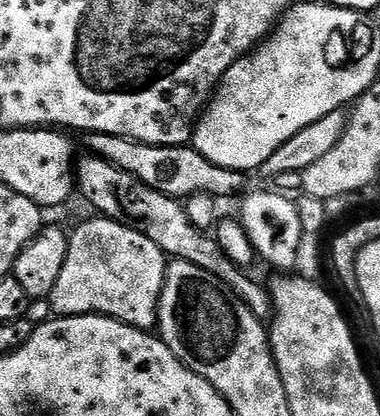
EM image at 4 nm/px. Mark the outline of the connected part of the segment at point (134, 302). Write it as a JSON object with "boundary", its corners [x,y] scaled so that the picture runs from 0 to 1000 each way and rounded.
{"boundary":[[[242,524],[253,529],[232,529],[224,538],[211,538],[200,550],[187,550],[179,570],[179,608],[174,611],[174,630],[163,639],[163,659],[153,659],[153,678],[142,685],[142,697],[132,714],[137,724],[137,745],[150,762],[161,760],[284,760],[292,769],[318,769],[321,776],[342,781],[347,788],[376,788],[400,793],[413,786],[421,764],[421,719],[426,716],[426,697],[437,678],[437,649],[442,647],[447,625],[432,613],[432,603],[416,591],[405,591],[405,582],[395,572],[384,572],[384,563],[374,563],[363,553],[353,553],[339,538],[313,538],[305,529],[279,529],[271,524]]]}

